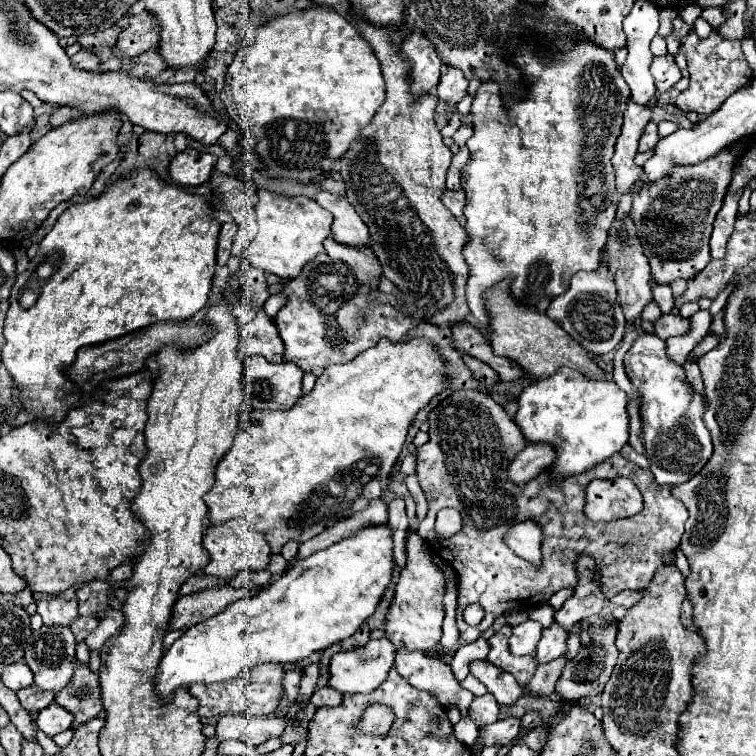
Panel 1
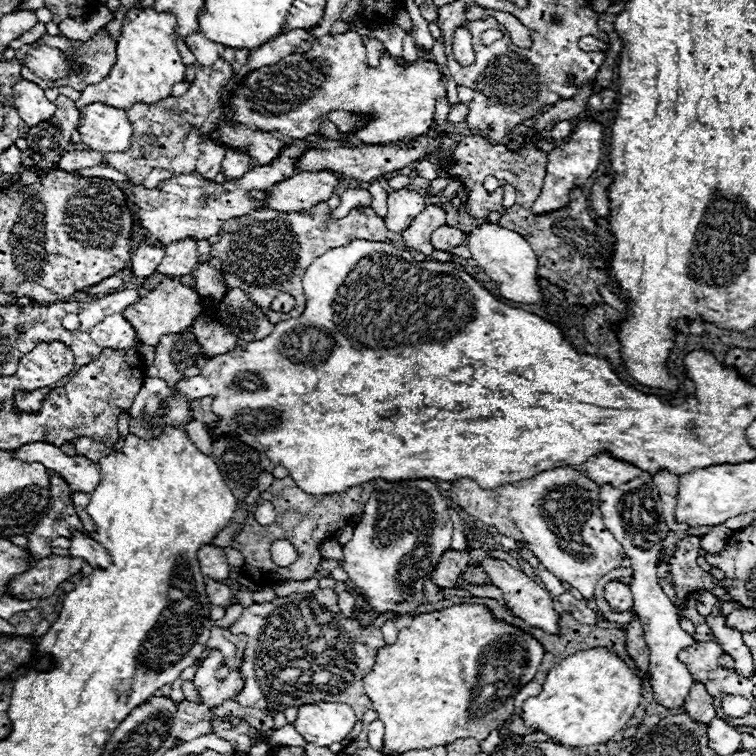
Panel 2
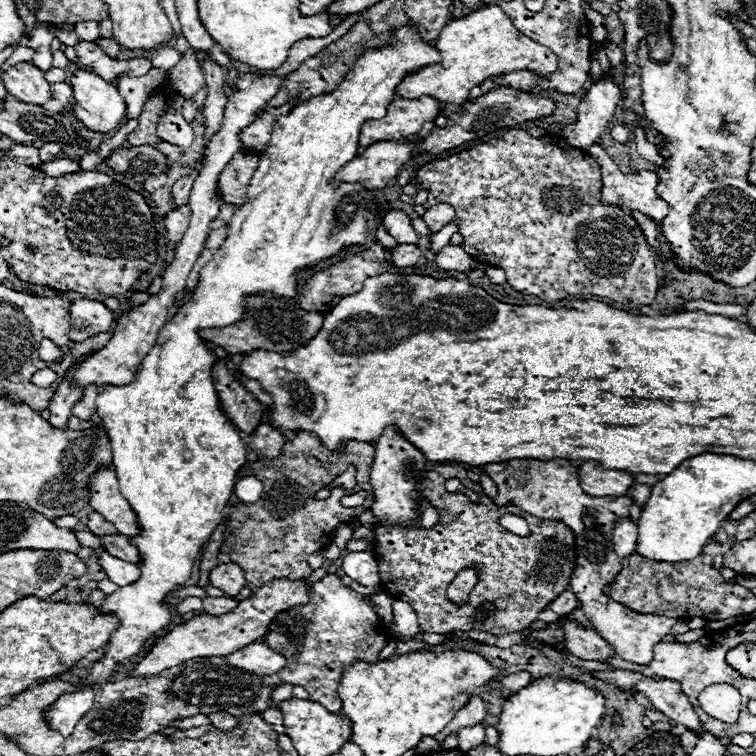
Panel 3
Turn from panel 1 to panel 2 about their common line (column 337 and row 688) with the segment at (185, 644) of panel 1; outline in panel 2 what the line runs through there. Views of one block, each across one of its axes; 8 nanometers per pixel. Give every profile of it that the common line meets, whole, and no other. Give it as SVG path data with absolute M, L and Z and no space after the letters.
M592 648L576 652L546 676L542 692L528 698L522 708L526 726L536 726L540 732L552 736L562 746L592 746L608 742L616 732L624 730L634 710L642 700L642 680L638 674L614 652L606 648Z

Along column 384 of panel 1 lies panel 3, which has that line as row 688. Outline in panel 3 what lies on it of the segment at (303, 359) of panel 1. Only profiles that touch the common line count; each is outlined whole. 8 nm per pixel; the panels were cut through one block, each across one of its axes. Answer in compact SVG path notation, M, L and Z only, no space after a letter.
M326 574L312 586L310 602L278 614L276 622L272 622L270 634L264 636L266 642L280 646L280 650L288 654L288 666L272 676L266 676L264 684L280 686L288 682L302 686L312 700L320 702L330 712L338 712L340 698L336 690L346 666L358 660L378 662L378 652L388 644L388 636L378 622L380 618L376 614L376 606L366 596L344 586L336 574Z

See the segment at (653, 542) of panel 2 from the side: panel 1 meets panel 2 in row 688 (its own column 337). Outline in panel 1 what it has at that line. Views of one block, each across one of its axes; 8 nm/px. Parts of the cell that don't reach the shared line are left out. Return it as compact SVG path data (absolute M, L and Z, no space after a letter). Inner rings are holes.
M386 638L370 640L366 646L350 650L350 652L338 652L330 660L330 682L328 684L342 694L356 694L356 692L368 694L388 678L388 670L394 666L394 656L396 656L396 648ZM362 654L368 656L368 660L362 660L360 658Z

